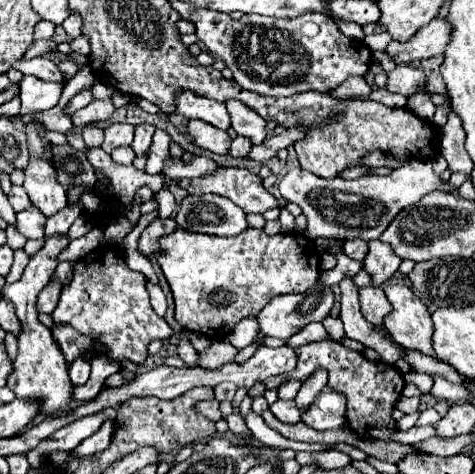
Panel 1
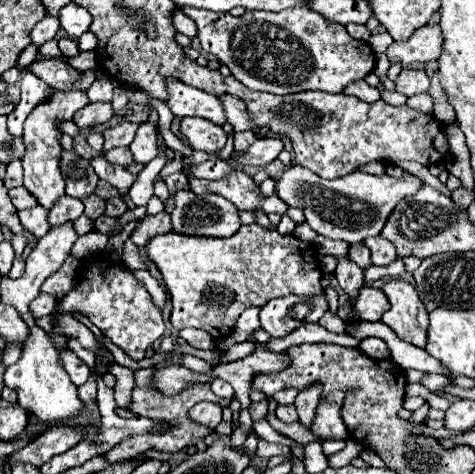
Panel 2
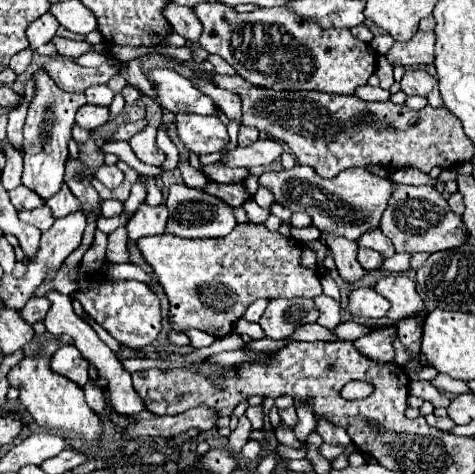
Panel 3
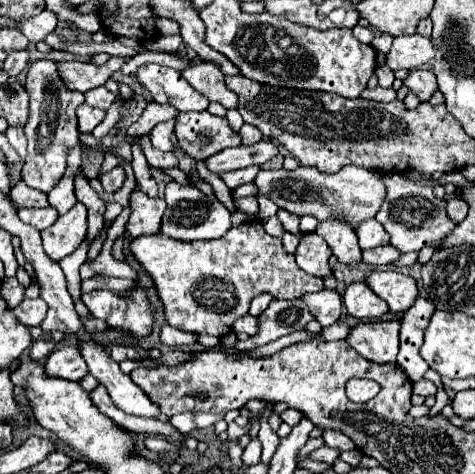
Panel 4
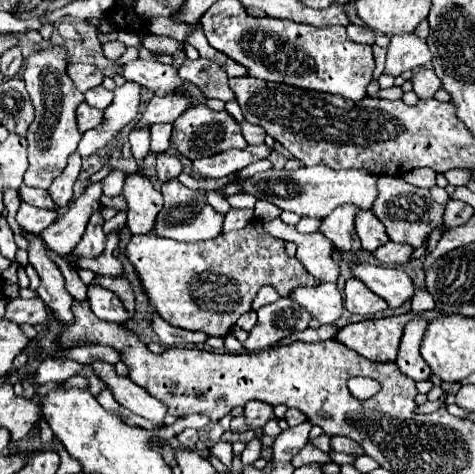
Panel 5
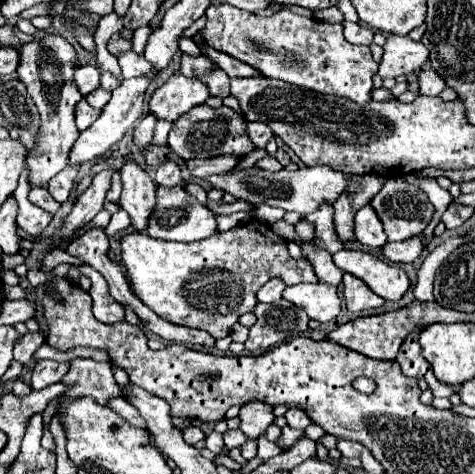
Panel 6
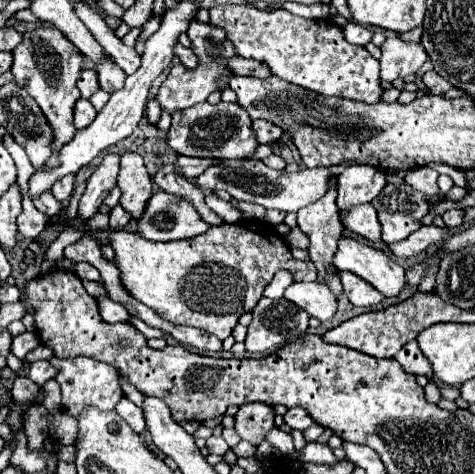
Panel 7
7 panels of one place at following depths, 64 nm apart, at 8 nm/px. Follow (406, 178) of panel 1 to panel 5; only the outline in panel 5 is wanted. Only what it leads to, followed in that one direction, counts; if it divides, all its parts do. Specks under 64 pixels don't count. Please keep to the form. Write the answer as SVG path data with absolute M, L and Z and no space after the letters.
M300 166L294 172L280 170L280 172L266 172L260 176L260 180L246 178L236 180L236 186L242 190L242 194L252 194L252 186L258 194L258 198L278 206L280 210L296 212L298 216L314 216L322 218L328 216L336 206L344 202L354 202L360 206L360 210L372 208L372 202L378 194L376 190L376 176L364 170L332 170L328 166Z

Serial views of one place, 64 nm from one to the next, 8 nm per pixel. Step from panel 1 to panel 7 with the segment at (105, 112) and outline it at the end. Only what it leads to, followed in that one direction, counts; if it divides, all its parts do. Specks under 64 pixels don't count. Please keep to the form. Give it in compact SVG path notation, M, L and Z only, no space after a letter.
M80 98L78 102L76 102L76 106L74 106L74 126L78 128L78 130L82 130L82 128L86 128L94 118L96 118L96 110L94 110L94 106L90 104L90 100L84 100L84 98Z

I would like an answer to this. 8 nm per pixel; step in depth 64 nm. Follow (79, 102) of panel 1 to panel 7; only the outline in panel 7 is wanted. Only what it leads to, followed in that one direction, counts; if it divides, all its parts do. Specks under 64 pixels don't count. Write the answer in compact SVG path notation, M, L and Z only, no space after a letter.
M36 24L34 28L22 34L22 42L12 50L10 72L14 76L14 82L24 86L24 90L38 102L38 106L44 110L44 116L48 118L50 126L56 132L54 156L44 166L44 168L52 168L58 164L56 156L58 156L60 146L66 144L76 134L76 128L72 124L72 110L74 110L76 100L80 98L76 80L82 72L82 54L60 30L52 26Z

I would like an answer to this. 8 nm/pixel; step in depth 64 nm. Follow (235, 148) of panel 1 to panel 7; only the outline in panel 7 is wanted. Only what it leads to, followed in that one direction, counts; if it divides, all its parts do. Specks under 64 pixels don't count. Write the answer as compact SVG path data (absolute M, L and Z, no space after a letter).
M254 120L252 122L252 128L254 128L256 138L260 140L260 144L274 142L274 140L278 140L284 134L284 130L280 130L276 124L272 124L268 120Z

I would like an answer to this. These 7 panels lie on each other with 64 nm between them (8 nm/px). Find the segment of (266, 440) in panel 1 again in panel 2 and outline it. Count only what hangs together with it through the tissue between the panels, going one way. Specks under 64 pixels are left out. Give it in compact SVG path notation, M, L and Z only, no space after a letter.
M268 420L254 422L254 434L260 436L260 438L264 438L264 440L268 440L268 442L276 442L276 444L284 444L284 446L292 446L292 444L294 444L292 440L288 440L288 438L282 436L280 432L276 432L276 430L268 424Z

